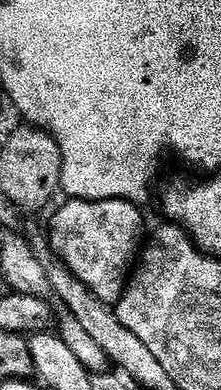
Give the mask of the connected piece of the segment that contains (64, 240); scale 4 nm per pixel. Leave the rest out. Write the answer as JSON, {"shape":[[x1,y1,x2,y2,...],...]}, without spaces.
{"shape":[[67,199,64,202,51,221,49,248,85,287,89,287,89,291,93,291,93,295,97,295,97,299,101,299,101,303,114,307,123,297,141,253,144,210,125,199]]}

